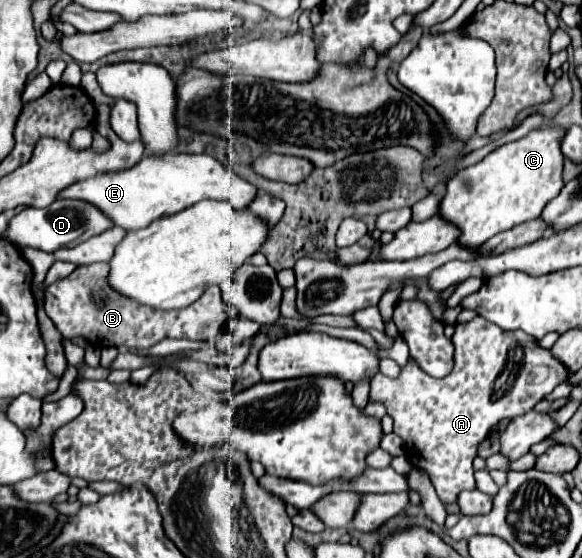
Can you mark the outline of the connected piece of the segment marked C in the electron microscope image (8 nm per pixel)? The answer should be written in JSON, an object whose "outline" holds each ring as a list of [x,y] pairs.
{"outline":[[[540,126],[530,130],[524,138],[504,144],[490,152],[482,162],[458,172],[442,198],[440,214],[462,230],[462,246],[482,246],[500,230],[510,230],[516,224],[534,220],[544,206],[562,190],[564,156],[560,142],[564,136],[560,126]]]}

